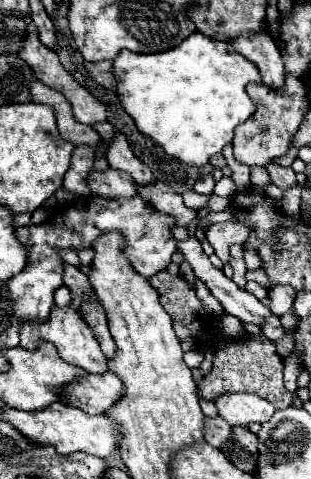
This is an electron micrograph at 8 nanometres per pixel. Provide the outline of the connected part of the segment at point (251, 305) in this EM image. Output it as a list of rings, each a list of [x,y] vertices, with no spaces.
[[[189,236],[189,240],[185,240],[185,242],[177,242],[177,248],[179,248],[179,252],[185,256],[185,260],[191,264],[195,276],[197,276],[199,280],[203,280],[203,282],[207,284],[207,288],[211,290],[211,294],[223,304],[223,308],[225,308],[227,314],[239,318],[241,322],[253,322],[253,324],[261,326],[261,332],[263,332],[271,342],[279,340],[279,338],[285,334],[281,322],[279,322],[273,314],[269,314],[269,308],[267,308],[267,306],[263,306],[253,294],[249,294],[249,292],[245,292],[245,290],[239,290],[233,280],[225,278],[225,274],[209,262],[209,256],[201,250],[201,244],[199,244],[199,240],[197,240],[195,236]]]

